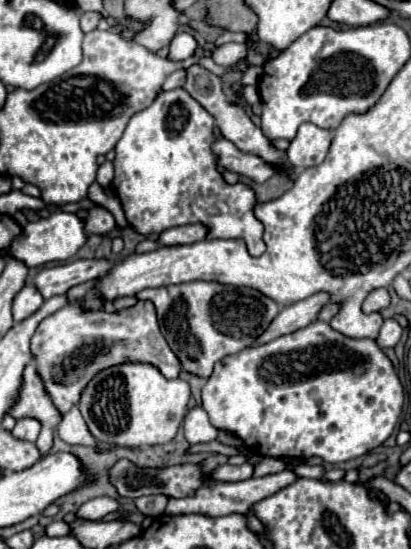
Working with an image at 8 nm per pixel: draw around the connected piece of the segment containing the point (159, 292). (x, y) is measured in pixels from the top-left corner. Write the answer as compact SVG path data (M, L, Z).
M203 280L147 288L141 290L137 298L153 302L161 334L165 336L169 348L181 360L185 372L201 378L211 376L215 362L249 348L279 314L277 302L259 290Z

